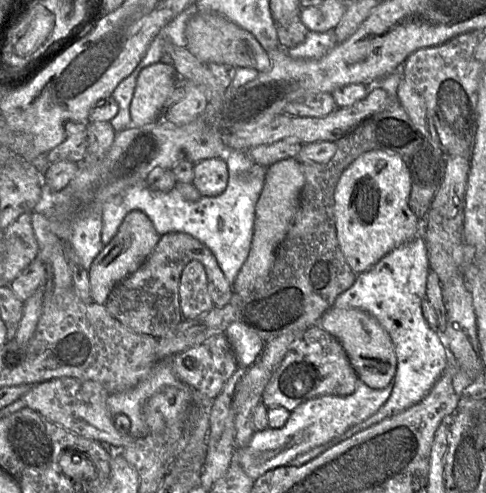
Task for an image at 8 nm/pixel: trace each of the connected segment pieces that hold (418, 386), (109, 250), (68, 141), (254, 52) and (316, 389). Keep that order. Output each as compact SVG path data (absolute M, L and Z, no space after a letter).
M415 238L412 241L396 247L383 258L381 258L369 270L356 276L353 285L347 291L336 297L334 302L335 307L343 309L359 309L364 311L376 318L378 322L384 327L384 329L389 333L395 346L397 355L395 384L389 398L377 410L376 413L374 413L365 421L351 427L343 435L333 439L332 441L317 446L305 453L299 454L288 464L288 466L303 466L339 442L344 441L356 433L382 421L383 419L393 416L418 403L428 394L428 392L437 382L449 363L449 352L444 337L440 336L434 329L432 329L425 319L422 310L422 301L426 298L426 283L429 271L430 266L428 262L426 242L423 238Z
M139 210L129 212L115 236L102 248L88 270L92 300L104 305L115 285L135 272L146 261L160 237L152 222L143 212Z
M66 122L66 139L45 156L48 164L59 161L82 163L87 149L87 123Z
M198 12L188 21L185 36L188 51L206 65L208 63L226 64L236 68L253 68L258 72L268 71L271 67L268 52L255 37L218 13Z
M316 323L303 331L291 346L266 386L261 401L268 409L284 407L292 411L305 401L319 396L350 395L355 391L358 379L340 342Z

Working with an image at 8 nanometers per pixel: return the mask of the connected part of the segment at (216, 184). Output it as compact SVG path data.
M209 158L194 164L192 185L202 197L222 194L228 184L229 172L223 158Z

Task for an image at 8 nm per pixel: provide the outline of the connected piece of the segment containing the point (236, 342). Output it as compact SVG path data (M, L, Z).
M235 321L226 330L239 367L251 366L263 351L265 341L242 322Z

